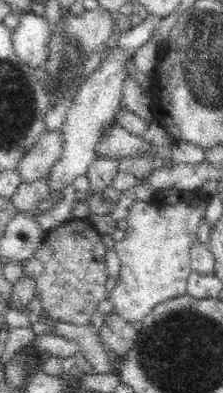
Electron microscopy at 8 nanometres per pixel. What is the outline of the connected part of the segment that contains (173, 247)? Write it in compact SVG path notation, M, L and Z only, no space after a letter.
M188 192L180 199L180 202L172 206L164 203L164 199L161 197L157 197L155 200L146 200L140 197L134 201L128 216L123 221L125 226L123 229L127 228L128 234L126 234L126 238L117 242L115 247L118 259L122 262L122 274L120 274L116 288L110 294L115 314L118 314L126 323L140 328L148 318L148 314L152 314L152 310L156 306L160 306L172 298L188 296L188 282L193 274L190 249L197 240L197 231L201 220L205 218L205 212L206 202L198 202L191 192Z

